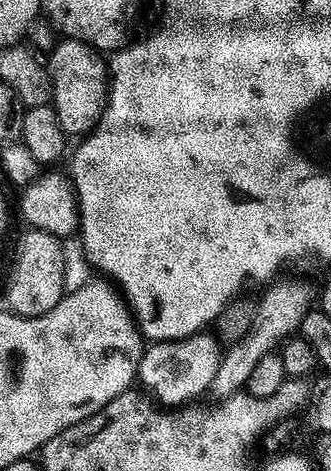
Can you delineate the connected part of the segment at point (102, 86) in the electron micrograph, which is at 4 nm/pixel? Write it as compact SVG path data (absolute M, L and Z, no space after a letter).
M73 39L59 40L48 54L52 104L68 135L86 135L102 120L108 98L108 65L98 57L101 56L89 45Z

